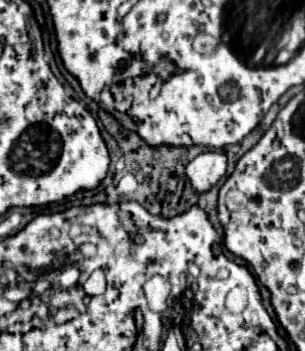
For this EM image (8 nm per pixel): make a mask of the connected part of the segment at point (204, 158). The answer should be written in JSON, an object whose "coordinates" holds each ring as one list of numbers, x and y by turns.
{"coordinates":[[222,151,200,153,186,165,186,177,192,191,198,195,208,193,226,175,226,155]]}

